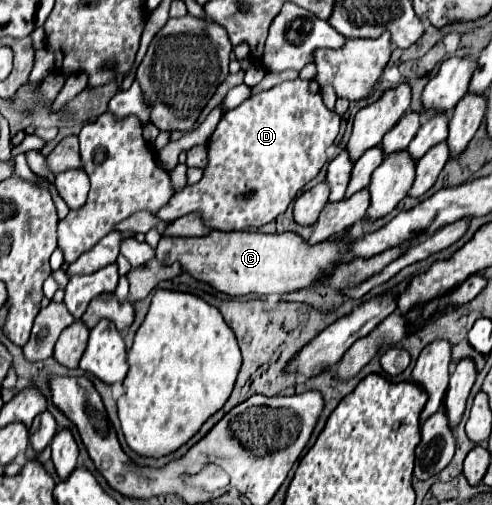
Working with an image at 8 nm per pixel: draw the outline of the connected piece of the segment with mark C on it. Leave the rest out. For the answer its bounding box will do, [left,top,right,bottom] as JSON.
[157,231,349,297]

